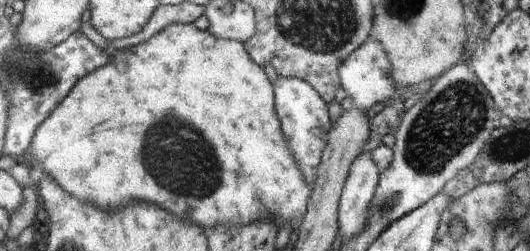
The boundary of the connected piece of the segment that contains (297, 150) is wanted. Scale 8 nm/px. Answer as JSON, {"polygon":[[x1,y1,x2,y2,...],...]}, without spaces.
{"polygon":[[279,76,275,92,276,111,286,135,288,148,299,163,299,171,307,179,307,183,314,184,328,145,328,133,333,129,327,104,309,84,296,77]]}

